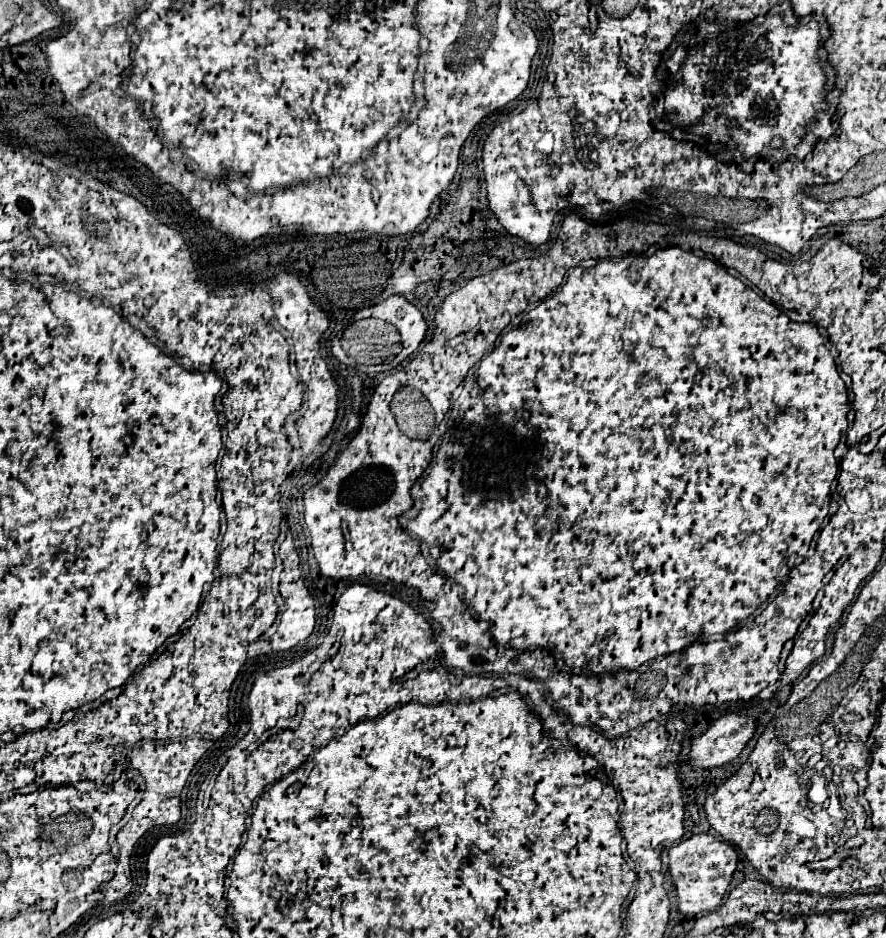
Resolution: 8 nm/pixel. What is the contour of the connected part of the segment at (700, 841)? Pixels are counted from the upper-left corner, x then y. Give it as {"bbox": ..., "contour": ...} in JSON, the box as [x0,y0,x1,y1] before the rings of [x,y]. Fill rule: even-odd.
{"bbox":[669,835,737,915],"contour":[[[693,835],[669,849],[669,875],[675,883],[679,911],[685,915],[697,915],[713,911],[721,905],[723,895],[731,883],[737,867],[737,851],[733,845],[715,839],[713,835]]]}

